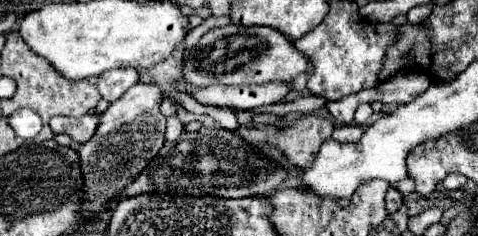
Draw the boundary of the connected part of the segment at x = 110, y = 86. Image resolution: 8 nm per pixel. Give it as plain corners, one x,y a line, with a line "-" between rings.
113,69
113,71
107,71
105,75
99,77
97,87
99,87
101,97
111,103
111,101
119,99
135,83
139,83
137,69

